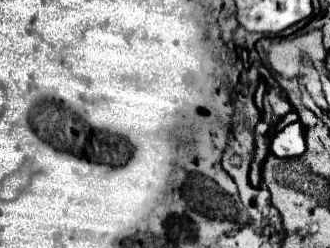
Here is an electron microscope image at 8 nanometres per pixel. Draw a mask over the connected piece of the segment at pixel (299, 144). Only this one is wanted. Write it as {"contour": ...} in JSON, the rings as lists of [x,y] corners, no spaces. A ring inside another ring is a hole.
{"contour":[[[295,121],[271,137],[271,153],[277,157],[297,157],[305,151],[305,127]]]}

